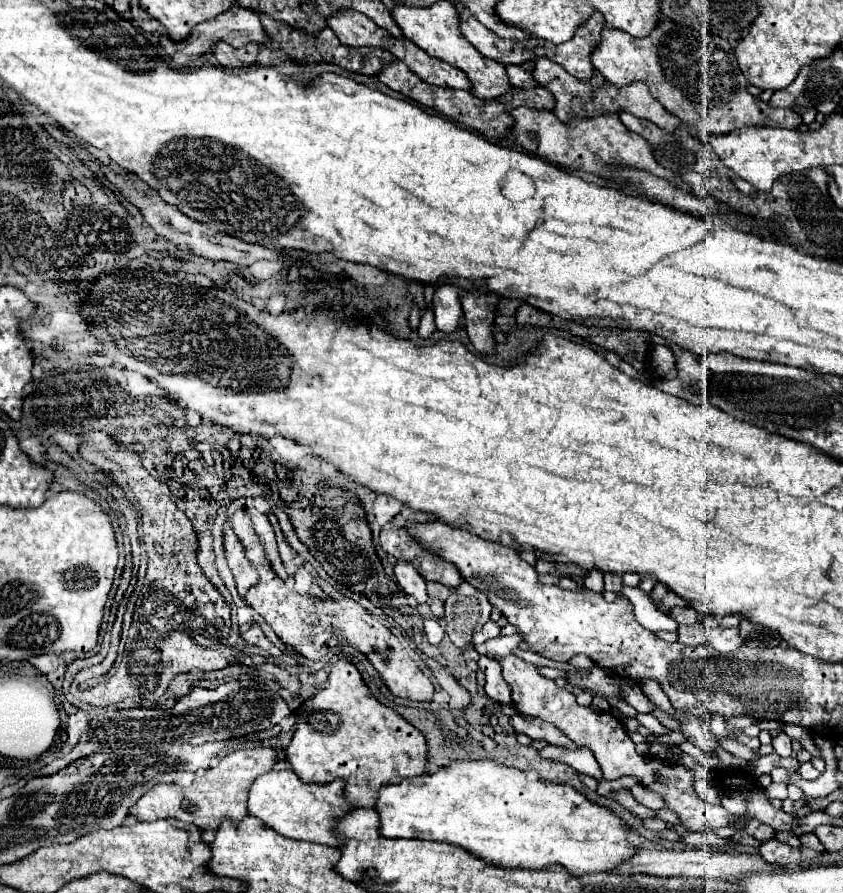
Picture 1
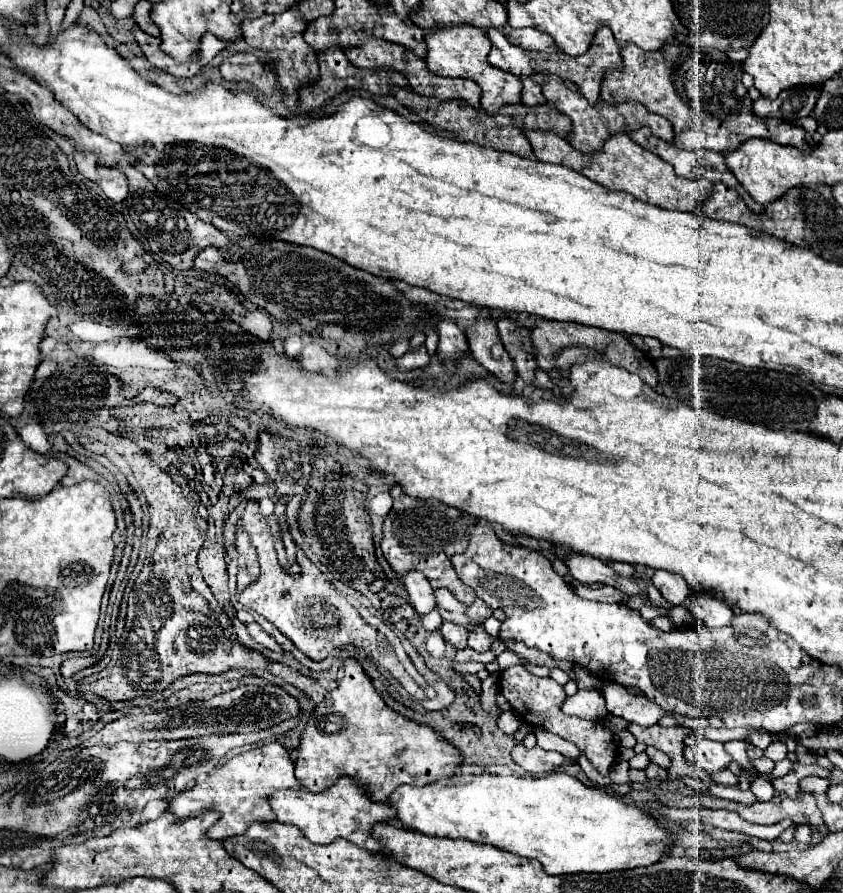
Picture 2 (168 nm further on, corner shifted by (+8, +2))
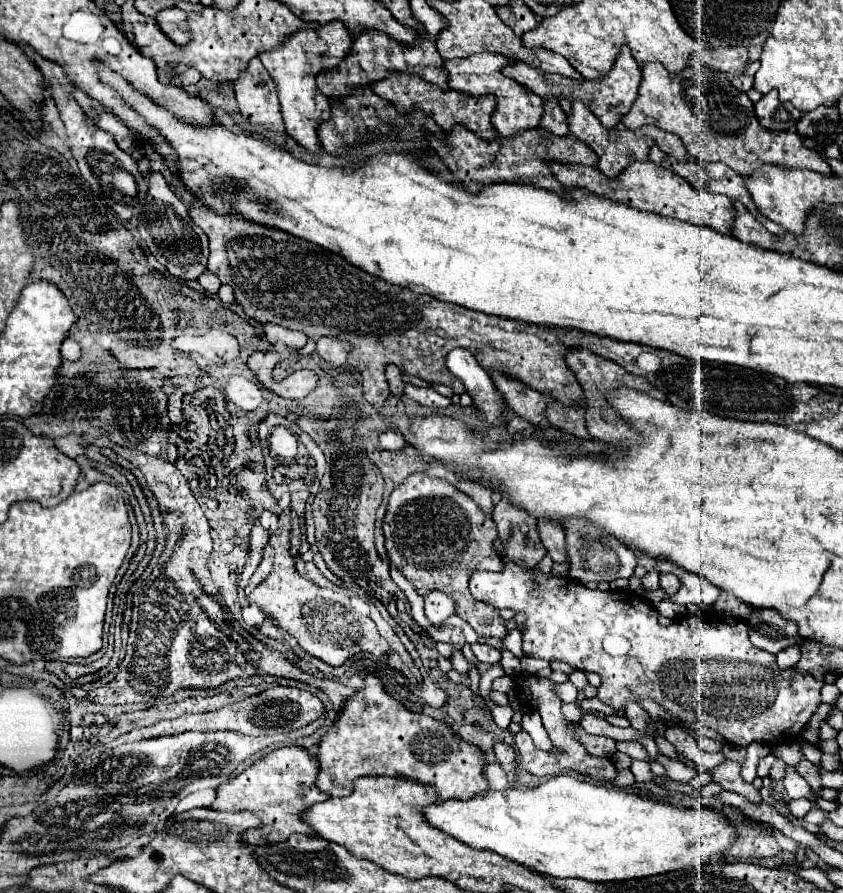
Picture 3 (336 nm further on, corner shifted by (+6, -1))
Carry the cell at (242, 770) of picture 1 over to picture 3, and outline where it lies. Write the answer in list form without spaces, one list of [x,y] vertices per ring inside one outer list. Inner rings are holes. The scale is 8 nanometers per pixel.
[[[281,747],[259,761],[255,761],[251,767],[247,767],[243,773],[233,777],[231,781],[217,787],[217,797],[209,809],[213,811],[251,811],[255,817],[261,819],[261,827],[247,829],[243,833],[243,843],[251,845],[263,845],[263,843],[279,843],[285,841],[291,833],[307,833],[313,835],[311,829],[301,821],[303,809],[307,809],[313,803],[325,801],[329,795],[321,793],[315,787],[319,765],[313,755],[309,755],[303,747]]]

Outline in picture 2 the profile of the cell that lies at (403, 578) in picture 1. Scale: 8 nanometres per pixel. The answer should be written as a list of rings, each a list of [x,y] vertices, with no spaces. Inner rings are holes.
[[[411,572],[403,578],[405,582],[405,588],[411,596],[411,604],[413,608],[423,616],[423,614],[429,614],[431,610],[437,608],[437,600],[435,600],[435,594],[433,594],[433,588],[429,584],[427,578],[423,578],[421,572]]]

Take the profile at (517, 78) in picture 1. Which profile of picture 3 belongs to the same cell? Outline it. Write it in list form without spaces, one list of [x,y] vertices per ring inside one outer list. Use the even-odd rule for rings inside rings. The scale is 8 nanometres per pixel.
[[[555,97],[543,101],[543,117],[541,117],[541,123],[539,125],[543,129],[551,131],[553,135],[567,135],[569,133],[567,121],[565,121],[565,113],[559,107],[559,103],[557,103]]]

